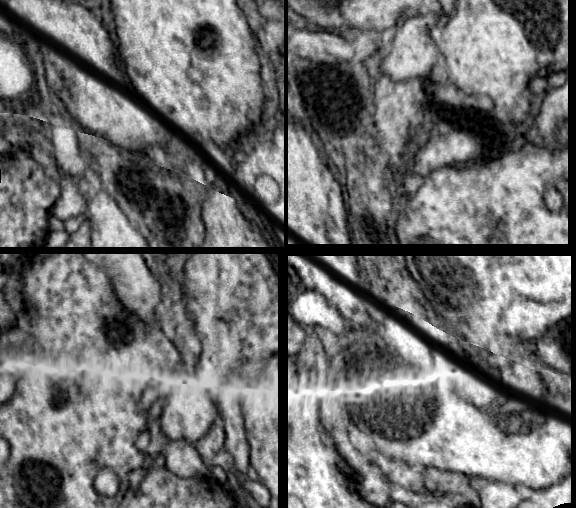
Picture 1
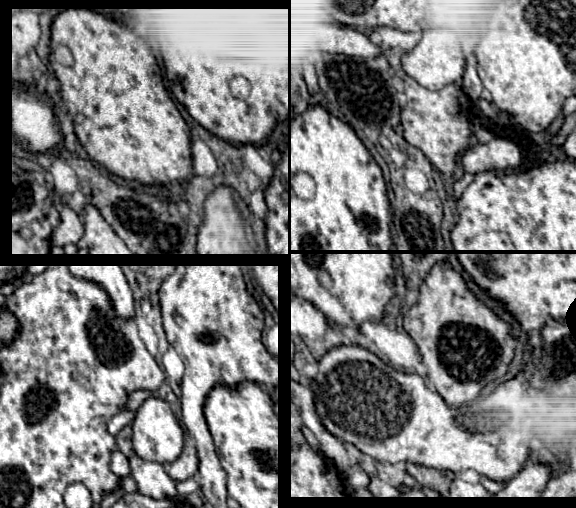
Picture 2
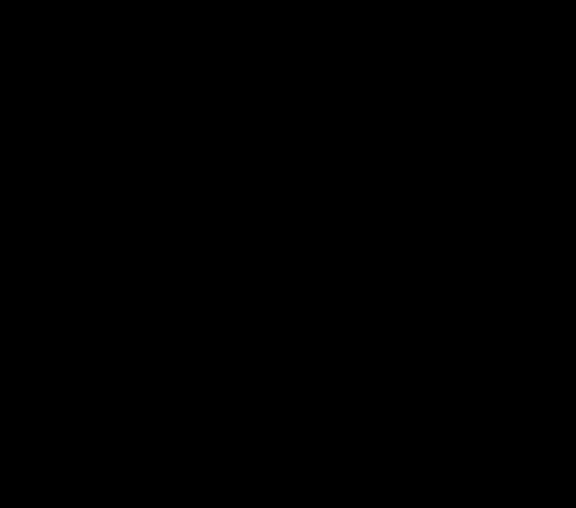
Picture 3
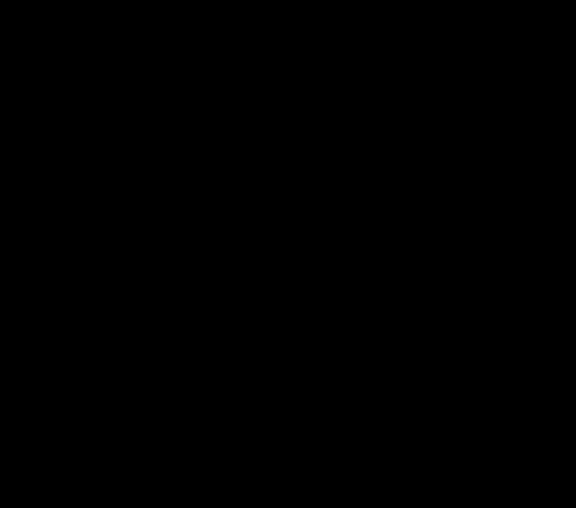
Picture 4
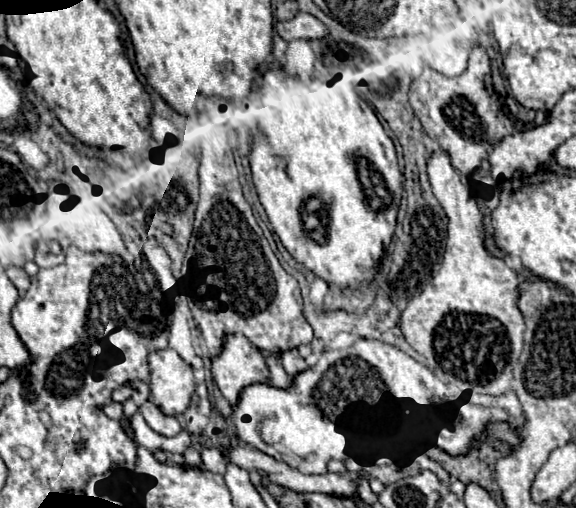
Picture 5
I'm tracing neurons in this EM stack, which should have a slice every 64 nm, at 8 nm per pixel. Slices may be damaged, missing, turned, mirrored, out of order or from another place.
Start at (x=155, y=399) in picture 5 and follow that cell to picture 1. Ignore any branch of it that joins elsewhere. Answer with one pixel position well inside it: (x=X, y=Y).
(x=189, y=417)

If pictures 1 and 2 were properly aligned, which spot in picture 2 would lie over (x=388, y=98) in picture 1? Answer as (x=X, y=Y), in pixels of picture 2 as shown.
(x=421, y=101)

